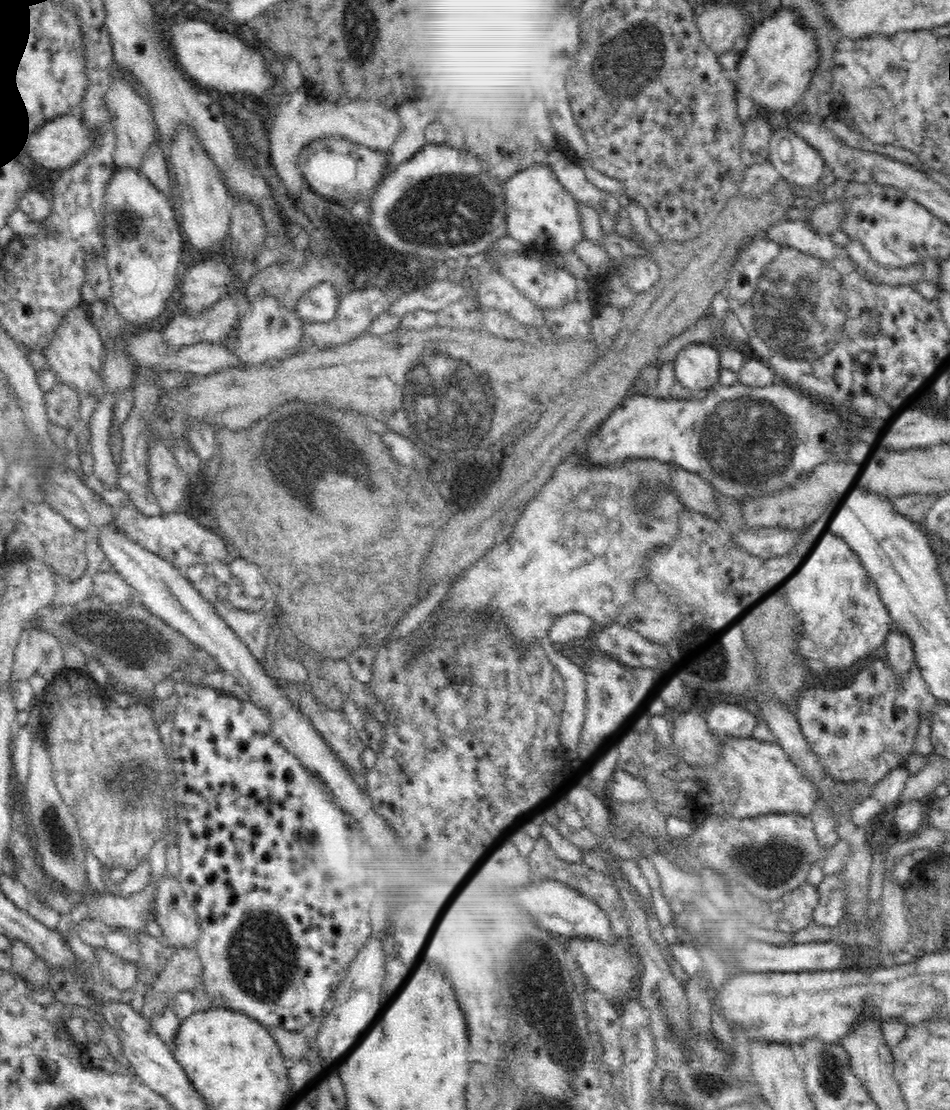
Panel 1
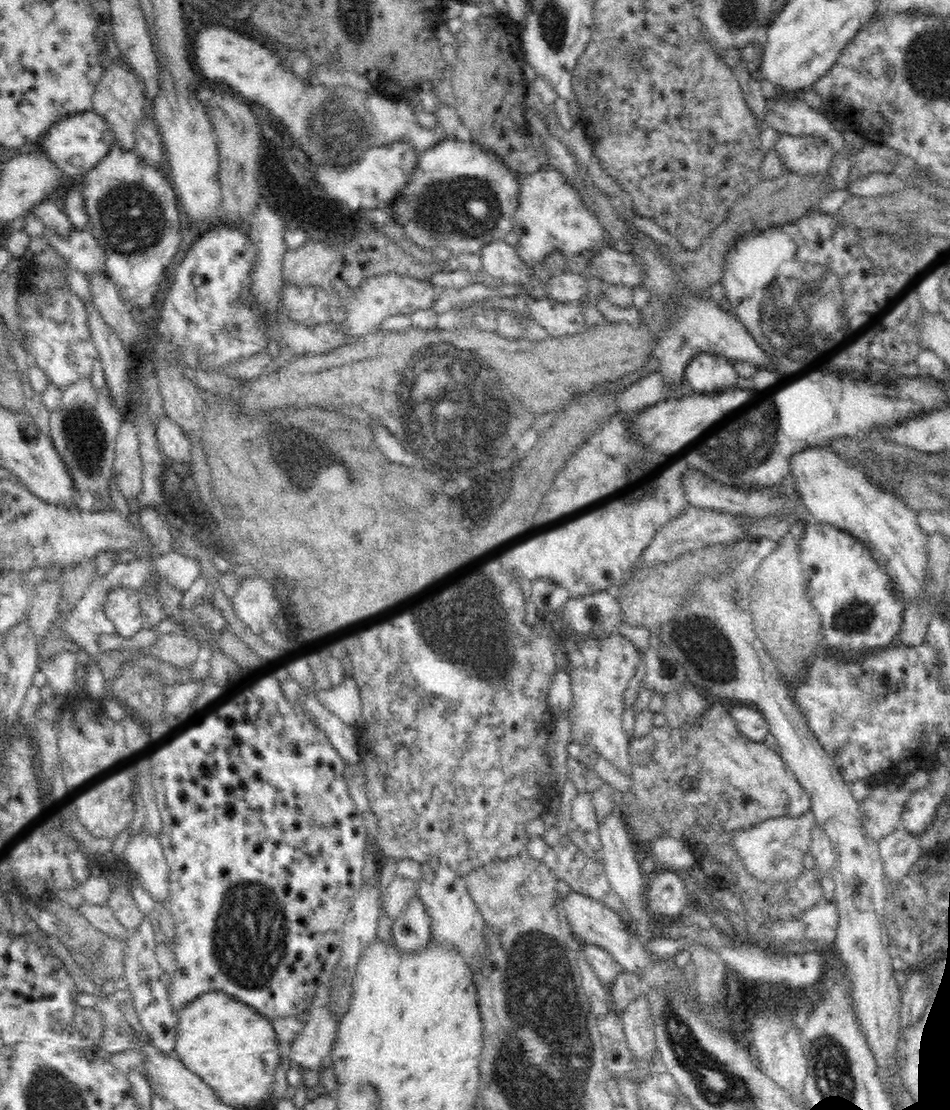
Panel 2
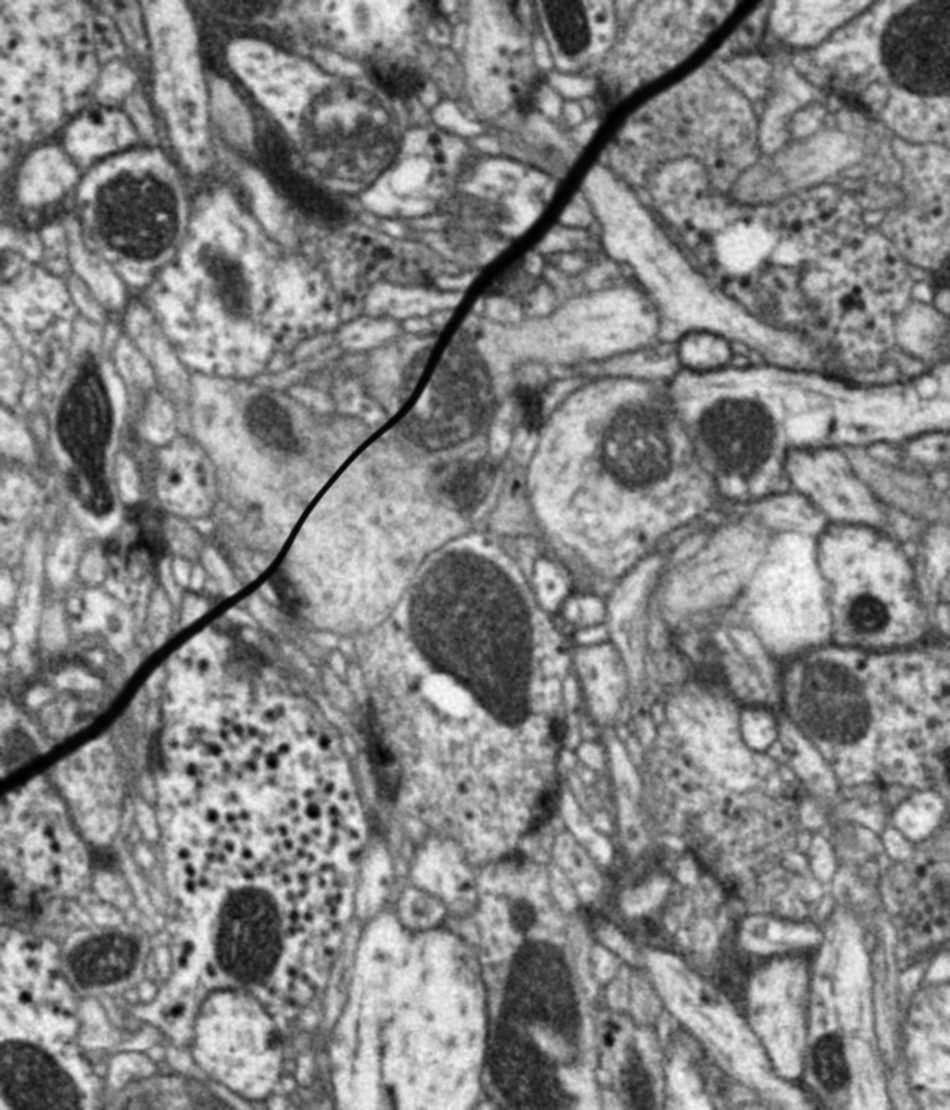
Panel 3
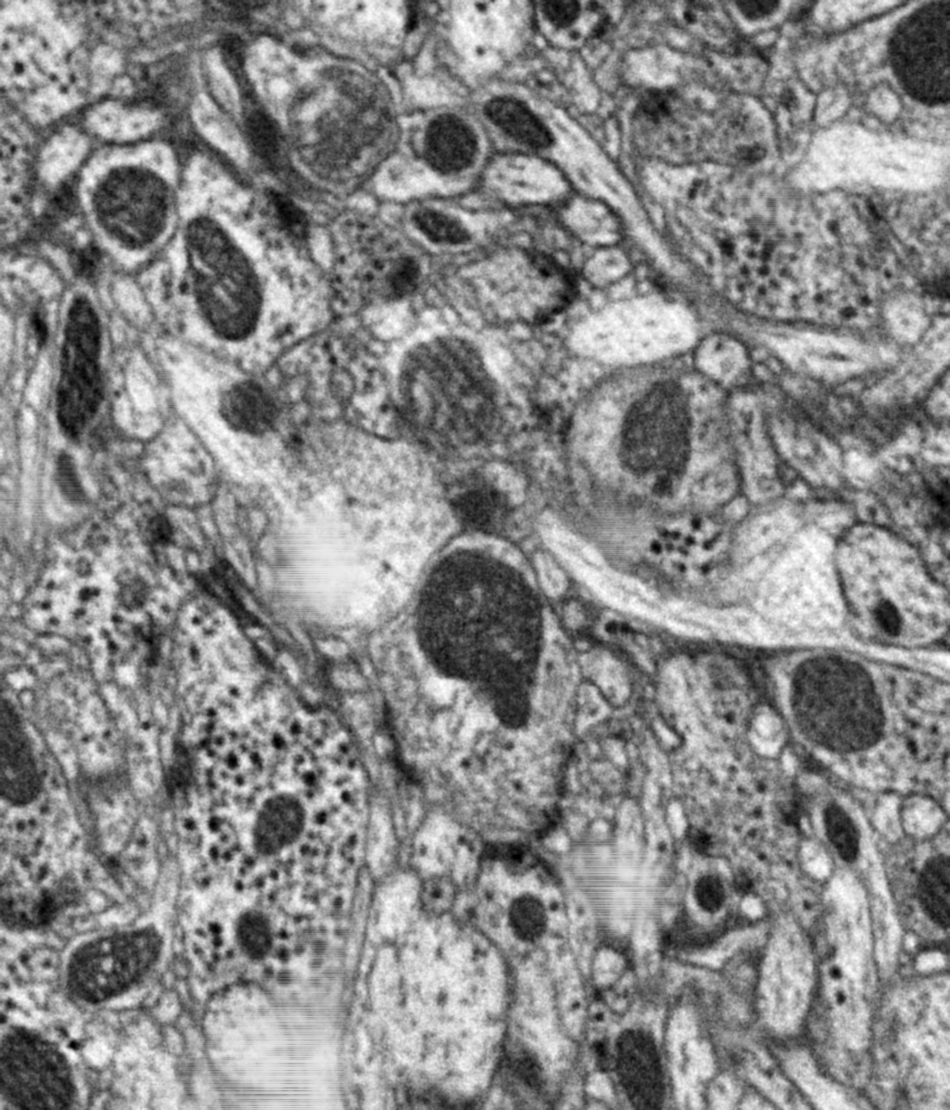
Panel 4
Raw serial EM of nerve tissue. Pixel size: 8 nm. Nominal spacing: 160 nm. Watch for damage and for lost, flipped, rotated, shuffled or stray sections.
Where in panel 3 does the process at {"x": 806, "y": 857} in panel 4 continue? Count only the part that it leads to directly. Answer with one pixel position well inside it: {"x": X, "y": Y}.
{"x": 821, "y": 858}

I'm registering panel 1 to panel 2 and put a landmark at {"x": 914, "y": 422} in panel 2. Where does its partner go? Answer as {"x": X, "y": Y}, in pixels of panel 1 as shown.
{"x": 909, "y": 422}

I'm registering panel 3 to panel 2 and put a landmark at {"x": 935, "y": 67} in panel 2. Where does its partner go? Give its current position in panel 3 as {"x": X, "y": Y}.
{"x": 922, "y": 50}

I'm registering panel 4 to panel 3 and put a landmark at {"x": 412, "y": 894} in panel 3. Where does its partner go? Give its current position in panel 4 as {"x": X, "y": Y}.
{"x": 416, "y": 898}

